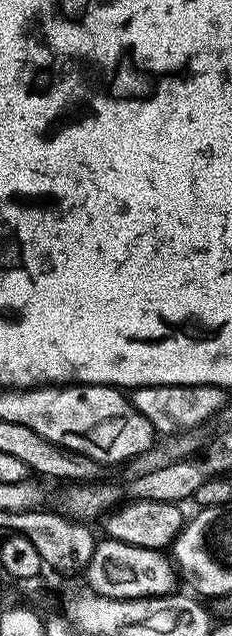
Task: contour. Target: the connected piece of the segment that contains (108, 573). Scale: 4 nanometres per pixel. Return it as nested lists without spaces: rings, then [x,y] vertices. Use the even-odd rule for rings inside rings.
[[[103,537],[93,549],[93,555],[85,568],[87,583],[96,596],[107,599],[151,599],[155,596],[172,594],[175,587],[176,564],[166,559],[162,550],[142,547],[139,543],[126,543],[123,539]],[[175,566],[175,567],[174,567]]]

